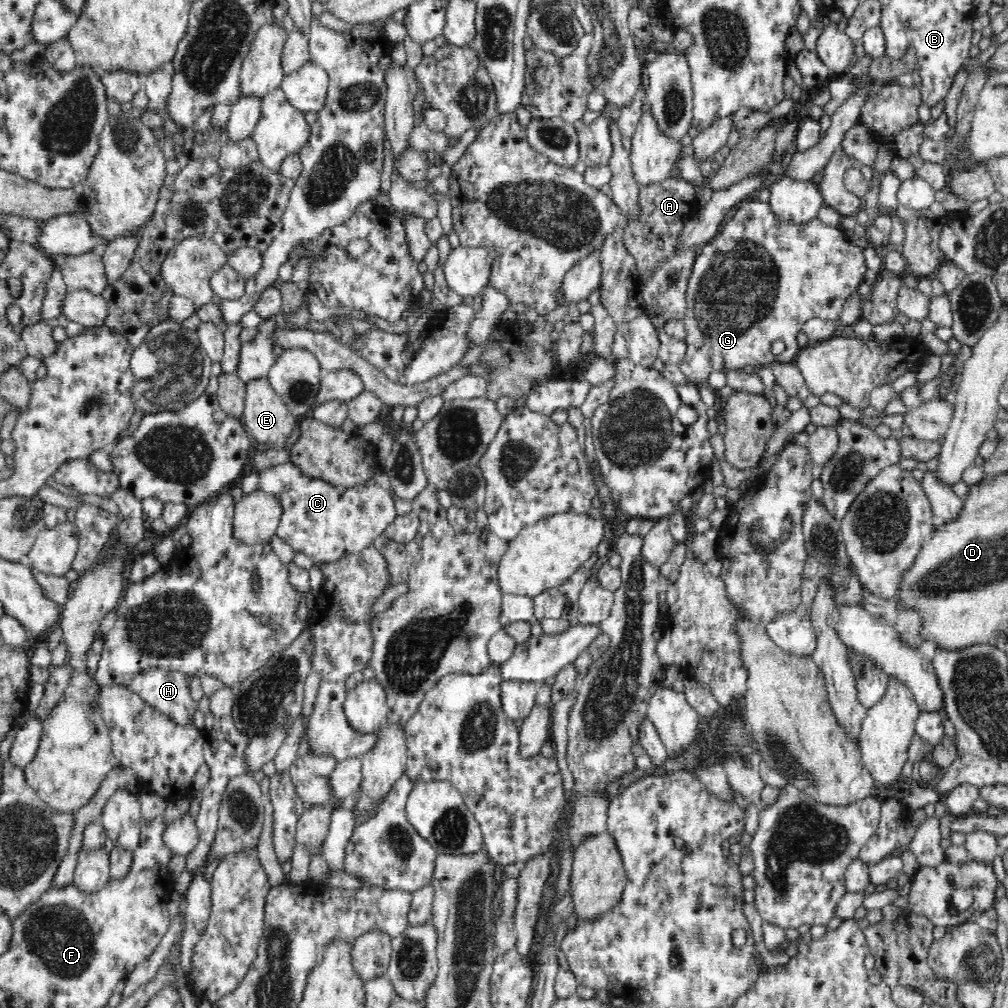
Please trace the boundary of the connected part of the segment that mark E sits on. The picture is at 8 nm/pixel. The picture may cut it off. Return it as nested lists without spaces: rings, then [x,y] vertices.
[[[267,378],[249,382],[246,384],[246,388],[244,416],[240,419],[245,431],[253,442],[268,444],[273,449],[285,449],[284,446],[286,446],[288,438],[294,434],[294,428],[301,418],[290,412],[288,405],[279,398]]]

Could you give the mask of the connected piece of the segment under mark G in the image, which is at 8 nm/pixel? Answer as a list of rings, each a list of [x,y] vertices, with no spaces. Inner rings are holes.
[[[755,197],[734,206],[723,218],[714,238],[699,249],[691,270],[684,318],[687,350],[679,364],[688,382],[698,386],[707,384],[712,371],[725,372],[758,364],[768,367],[773,362],[790,363],[802,349],[798,346],[798,334],[808,319],[837,320],[846,300],[858,292],[868,272],[864,249],[850,244],[844,233],[842,228],[838,230],[838,227],[822,224],[817,216],[805,223],[784,222],[777,218],[768,203]],[[774,340],[782,340],[786,345],[781,354],[770,351]]]

